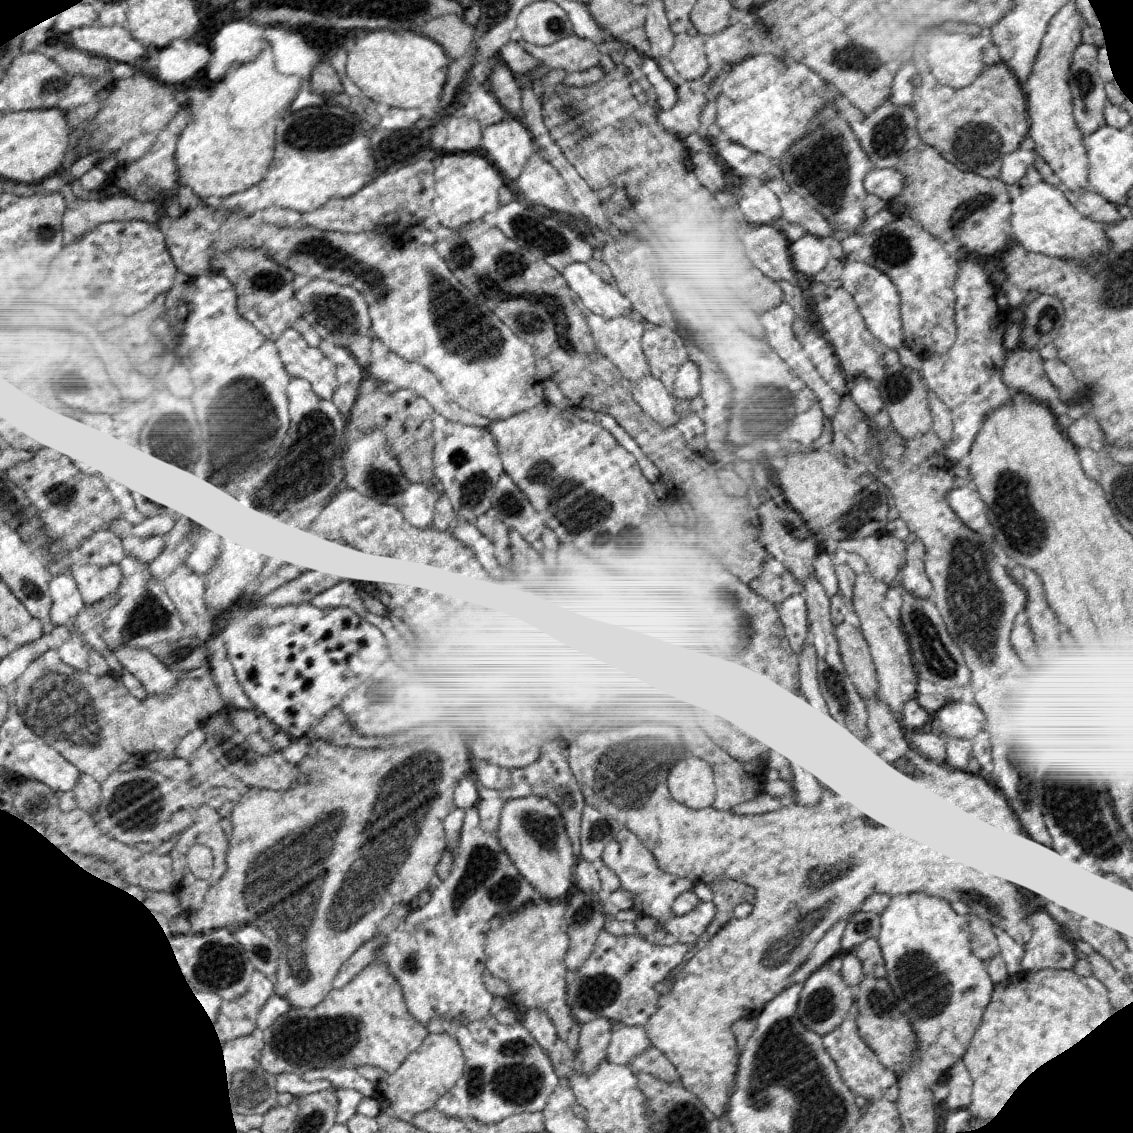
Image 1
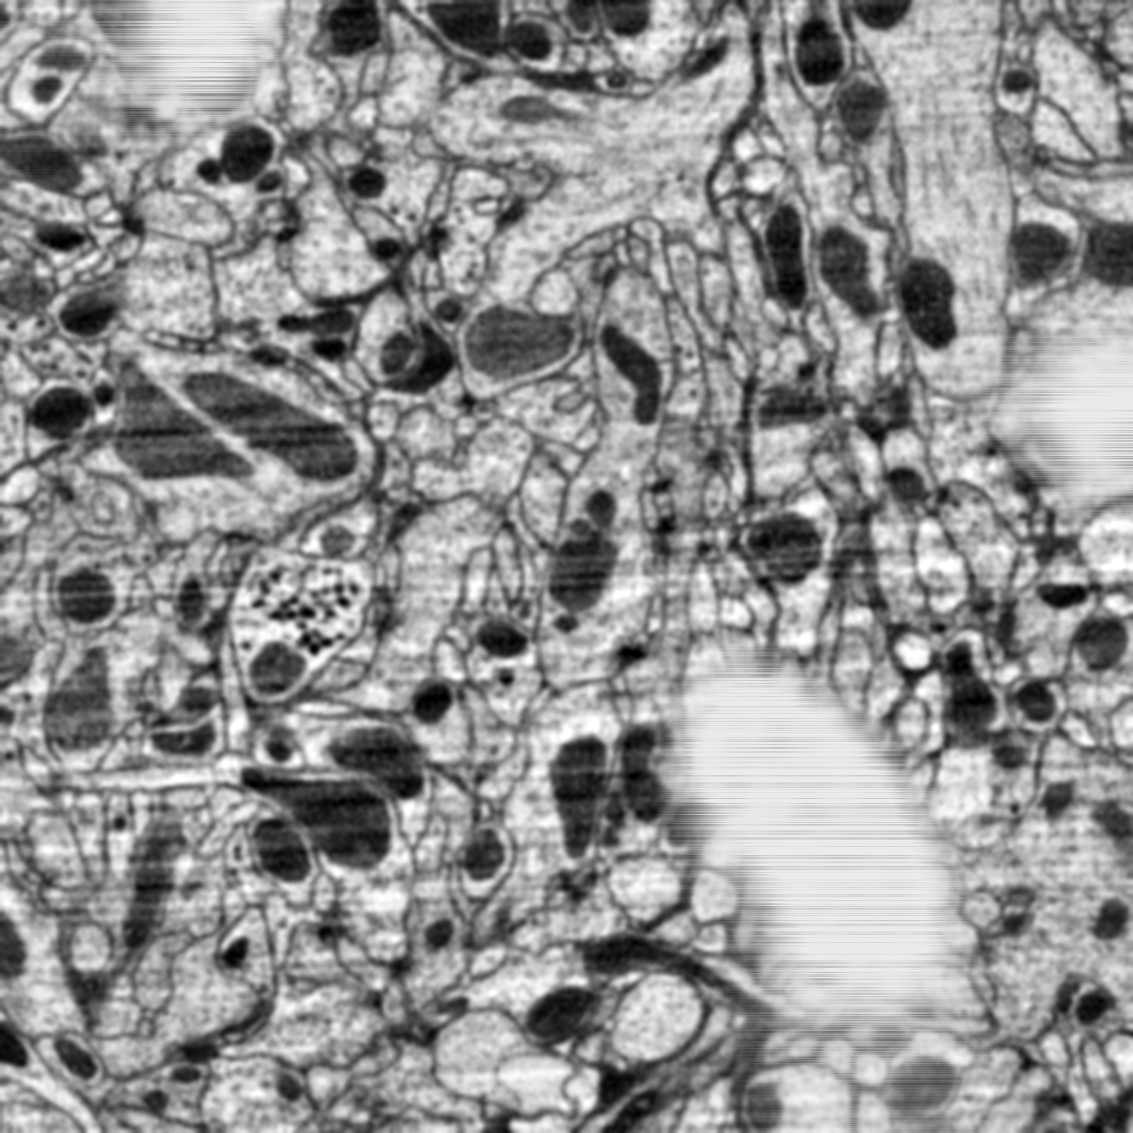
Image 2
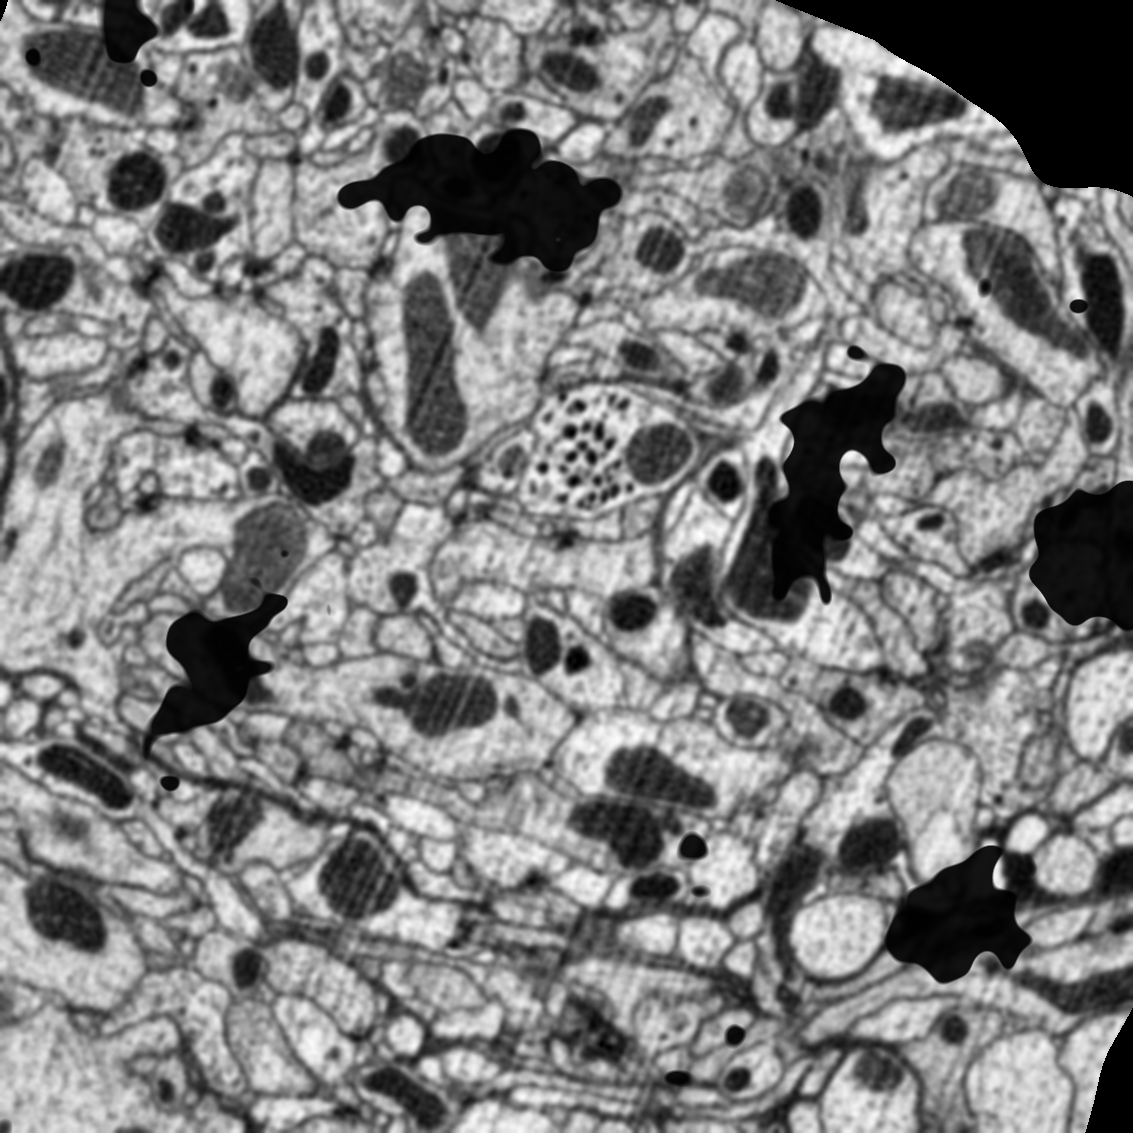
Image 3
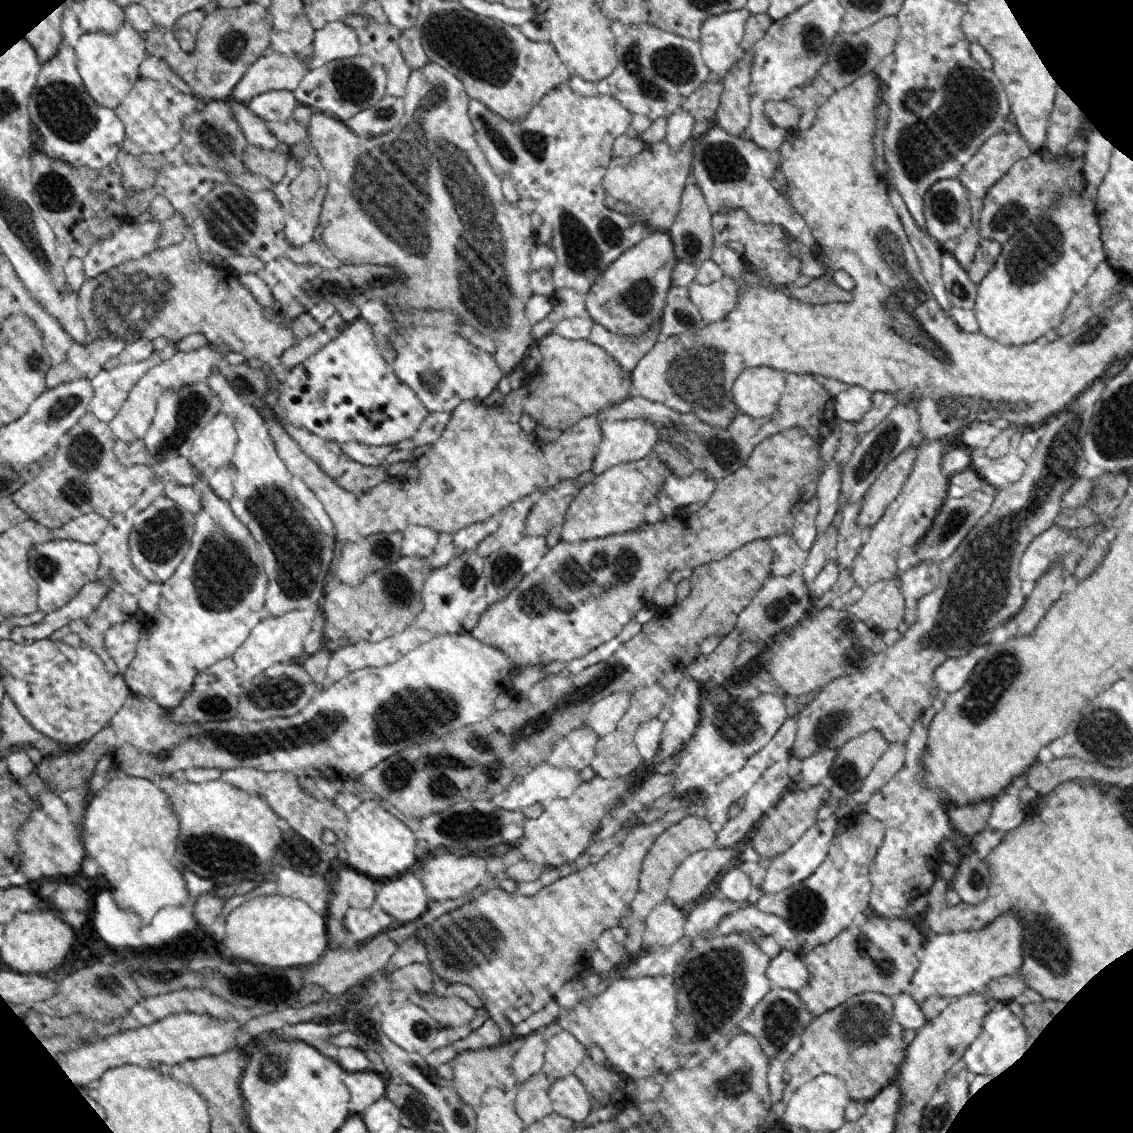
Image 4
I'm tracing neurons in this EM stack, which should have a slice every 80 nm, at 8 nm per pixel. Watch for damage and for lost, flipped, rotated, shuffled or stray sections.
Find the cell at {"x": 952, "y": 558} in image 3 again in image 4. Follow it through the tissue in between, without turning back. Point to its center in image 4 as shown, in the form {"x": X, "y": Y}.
{"x": 61, "y": 569}

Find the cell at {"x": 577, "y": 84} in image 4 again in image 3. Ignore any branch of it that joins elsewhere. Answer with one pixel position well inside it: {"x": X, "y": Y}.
{"x": 206, "y": 220}

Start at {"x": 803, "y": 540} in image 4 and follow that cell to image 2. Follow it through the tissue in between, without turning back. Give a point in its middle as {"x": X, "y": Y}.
{"x": 689, "y": 353}

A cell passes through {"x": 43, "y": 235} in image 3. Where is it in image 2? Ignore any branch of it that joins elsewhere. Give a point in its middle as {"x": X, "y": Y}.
{"x": 315, "y": 92}

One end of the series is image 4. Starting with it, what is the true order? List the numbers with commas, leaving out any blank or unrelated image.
4, 1, 2, 3

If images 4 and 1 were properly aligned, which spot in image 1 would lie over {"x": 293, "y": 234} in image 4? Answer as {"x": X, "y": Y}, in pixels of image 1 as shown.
{"x": 199, "y": 805}

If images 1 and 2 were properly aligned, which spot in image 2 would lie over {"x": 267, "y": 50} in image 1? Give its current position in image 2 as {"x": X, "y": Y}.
{"x": 565, "y": 1114}

